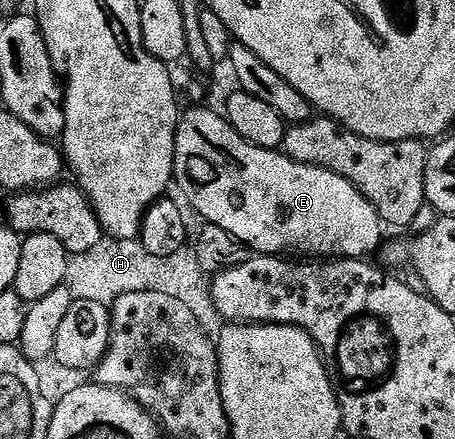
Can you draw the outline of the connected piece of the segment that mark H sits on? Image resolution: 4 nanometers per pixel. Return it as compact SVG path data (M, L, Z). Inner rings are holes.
M104 237L103 241L98 242L96 247L89 248L89 252L72 254L67 259L67 281L65 285L71 290L72 296L76 300L93 300L104 304L113 304L125 292L165 292L165 296L173 296L193 312L193 316L199 318L199 325L207 331L208 334L218 335L225 319L219 315L219 312L213 304L211 295L212 279L209 274L202 270L201 262L198 259L198 252L195 248L185 248L181 252L173 252L173 256L153 256L149 248L138 238L129 240L117 240L116 238Z

